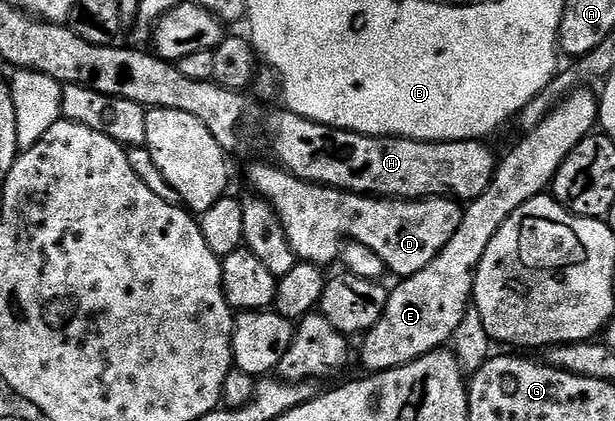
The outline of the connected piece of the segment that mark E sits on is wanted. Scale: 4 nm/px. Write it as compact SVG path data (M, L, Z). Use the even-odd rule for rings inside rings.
M591 88L577 89L556 104L551 114L545 116L541 124L537 124L537 128L526 131L522 135L523 139L504 158L502 155L501 161L495 167L495 175L489 188L485 188L481 196L466 203L463 219L453 240L449 240L449 244L445 244L445 248L441 248L439 255L428 266L421 268L421 272L402 279L398 283L400 286L388 293L385 312L381 320L377 320L374 328L368 330L362 339L362 342L364 341L363 362L368 366L366 368L368 371L378 372L404 366L407 362L417 360L429 352L446 347L452 341L454 333L457 332L457 326L461 324L467 308L472 305L475 273L481 264L481 256L485 256L485 248L489 248L489 240L497 236L501 224L505 224L505 220L509 220L509 216L513 216L513 212L517 212L521 204L533 200L539 194L548 193L561 164L565 164L569 152L573 152L573 148L577 148L577 144L581 144L581 140L585 140L588 134L596 129L598 121L599 99L596 91Z

